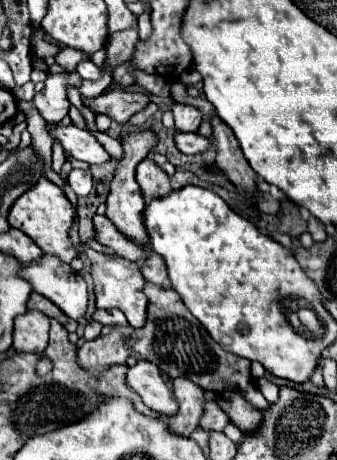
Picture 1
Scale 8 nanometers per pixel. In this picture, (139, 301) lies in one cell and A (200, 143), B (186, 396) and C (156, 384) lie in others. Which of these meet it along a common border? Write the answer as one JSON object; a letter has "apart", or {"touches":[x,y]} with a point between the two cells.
{"A":"apart","B":"apart","C":"apart"}

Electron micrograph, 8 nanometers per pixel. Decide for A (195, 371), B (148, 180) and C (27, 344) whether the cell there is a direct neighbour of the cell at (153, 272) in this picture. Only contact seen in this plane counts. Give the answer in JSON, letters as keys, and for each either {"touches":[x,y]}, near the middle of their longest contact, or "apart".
{"A":{"touches":[158,284]},"B":"apart","C":"apart"}

